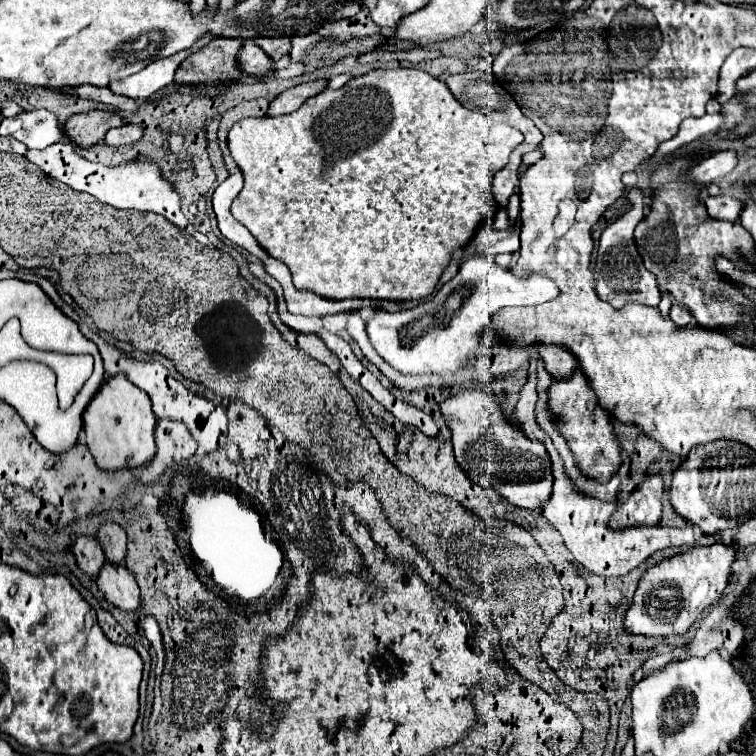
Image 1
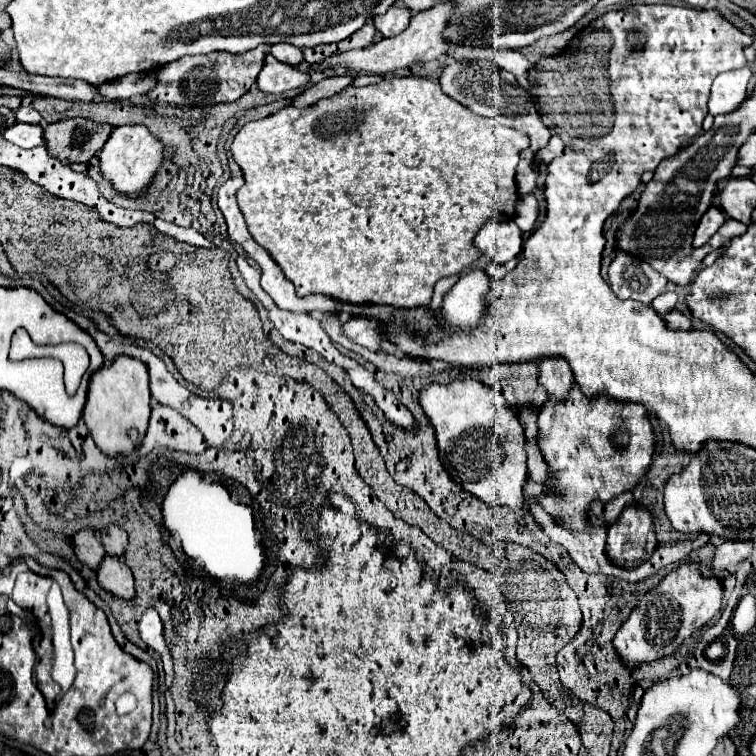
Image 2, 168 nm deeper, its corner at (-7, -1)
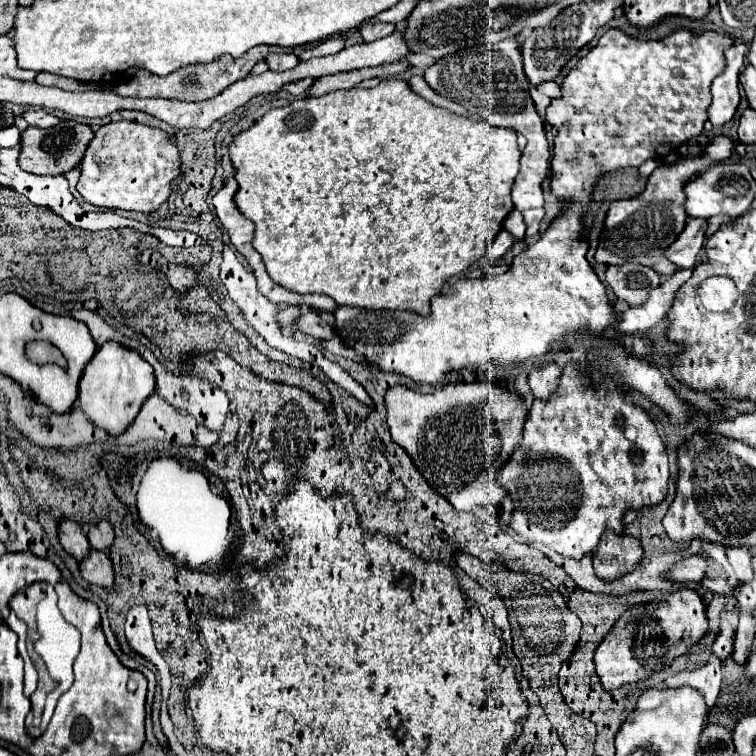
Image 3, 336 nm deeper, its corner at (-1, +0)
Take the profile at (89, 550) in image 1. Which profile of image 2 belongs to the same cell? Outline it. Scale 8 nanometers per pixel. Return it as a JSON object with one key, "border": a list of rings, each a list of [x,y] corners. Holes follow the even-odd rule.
{"border":[[[83,529],[73,537],[73,547],[75,547],[75,555],[77,559],[91,567],[91,569],[99,569],[99,563],[105,557],[105,549],[101,545],[101,539],[97,537],[97,533]]]}

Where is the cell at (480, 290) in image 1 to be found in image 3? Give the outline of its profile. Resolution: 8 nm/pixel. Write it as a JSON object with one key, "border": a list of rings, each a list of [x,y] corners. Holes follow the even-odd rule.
{"border":[[[303,310],[297,320],[297,330],[303,334],[309,334],[313,338],[329,340],[333,336],[333,328],[329,328],[329,322],[323,320],[315,310]]]}

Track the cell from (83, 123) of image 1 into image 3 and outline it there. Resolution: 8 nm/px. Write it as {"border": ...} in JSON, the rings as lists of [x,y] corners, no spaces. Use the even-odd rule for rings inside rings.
{"border":[[[63,120],[53,128],[37,128],[29,126],[25,132],[21,132],[21,154],[19,154],[19,166],[25,172],[39,174],[39,176],[59,176],[69,170],[73,170],[89,146],[89,140],[93,138],[93,132],[87,124],[79,124],[73,120]]]}

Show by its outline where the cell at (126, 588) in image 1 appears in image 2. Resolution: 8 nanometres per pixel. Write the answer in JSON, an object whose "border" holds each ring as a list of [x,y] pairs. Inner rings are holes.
{"border":[[[105,555],[101,567],[97,569],[97,581],[105,591],[113,593],[119,599],[135,599],[135,577],[119,557]]]}

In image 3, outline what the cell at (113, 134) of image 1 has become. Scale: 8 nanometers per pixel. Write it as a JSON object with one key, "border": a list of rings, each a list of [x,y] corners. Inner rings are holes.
{"border":[[[125,120],[109,122],[95,132],[85,150],[77,192],[97,208],[155,212],[169,198],[171,184],[181,174],[179,150],[163,130]]]}

